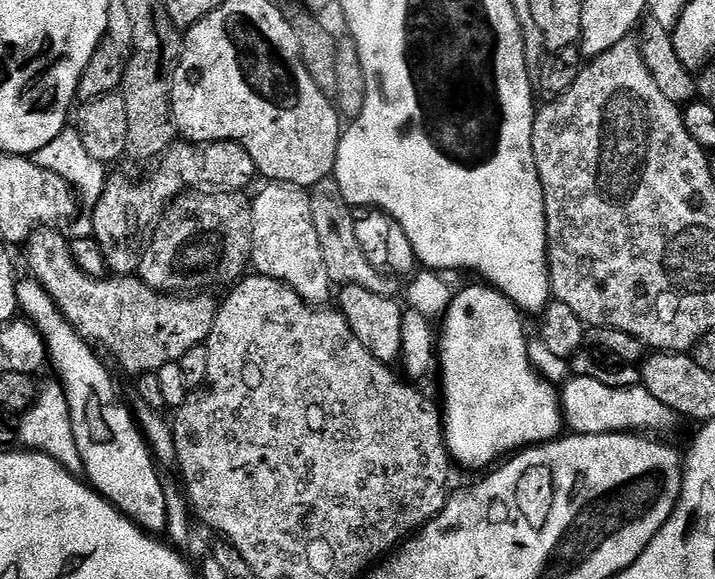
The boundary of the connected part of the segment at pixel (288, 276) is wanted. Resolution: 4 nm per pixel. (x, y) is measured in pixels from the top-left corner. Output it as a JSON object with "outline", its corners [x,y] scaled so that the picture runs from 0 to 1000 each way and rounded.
{"outline":[[[375,314],[352,345],[352,439],[350,456],[365,477],[376,477],[394,487],[438,528],[460,523],[459,509],[467,492],[456,473],[456,453],[450,453],[450,425],[445,425],[445,397],[439,397],[439,377],[434,370],[434,337],[411,318]]]}

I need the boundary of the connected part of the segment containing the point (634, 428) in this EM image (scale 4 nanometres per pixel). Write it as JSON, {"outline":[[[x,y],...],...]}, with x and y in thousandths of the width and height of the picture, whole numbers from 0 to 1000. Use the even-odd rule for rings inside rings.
{"outline":[[[800,649],[782,672],[783,710],[789,713],[789,731],[804,751],[848,750],[849,746],[888,746],[891,750],[929,750],[948,731],[948,720],[937,701],[926,701],[915,680],[909,680],[898,667],[884,670],[860,670],[843,665],[822,649]]]}

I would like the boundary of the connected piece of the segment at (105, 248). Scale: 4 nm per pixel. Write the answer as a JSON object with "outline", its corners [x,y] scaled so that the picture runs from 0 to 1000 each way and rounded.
{"outline":[[[306,242],[298,249],[246,245],[222,271],[222,283],[224,292],[214,304],[207,304],[192,318],[173,304],[152,302],[141,345],[126,363],[126,378],[130,383],[129,406],[145,440],[150,468],[162,477],[183,477],[194,465],[196,439],[204,421],[204,408],[200,408],[201,392],[204,401],[208,389],[248,339],[264,328],[341,332],[345,318],[361,304],[355,273],[350,273],[341,254],[324,242]]]}

